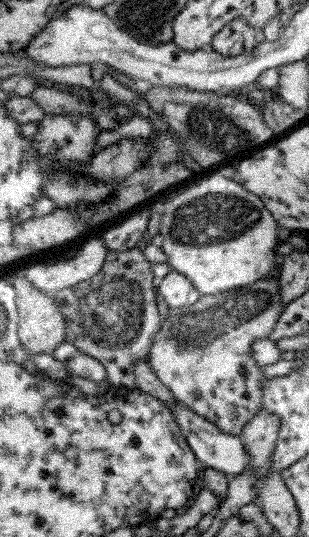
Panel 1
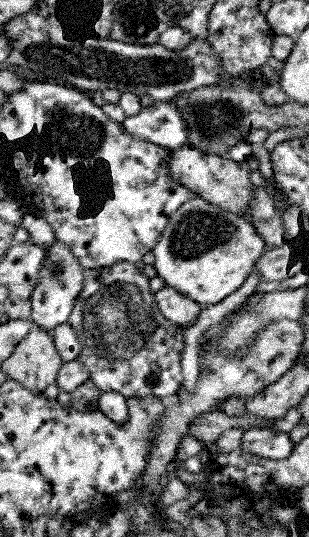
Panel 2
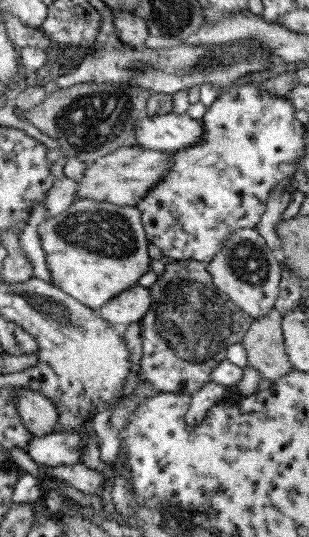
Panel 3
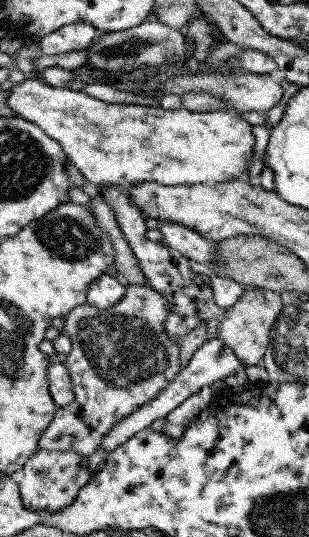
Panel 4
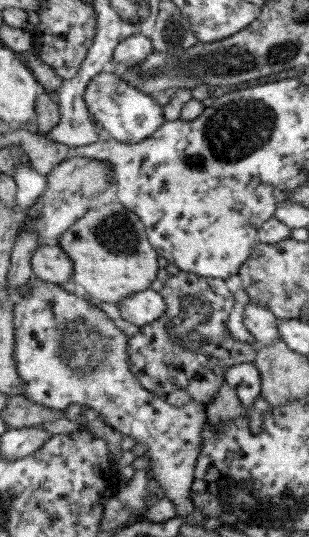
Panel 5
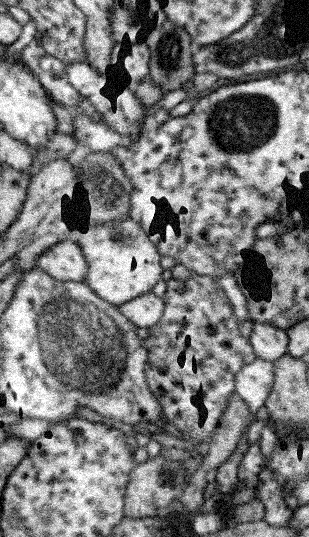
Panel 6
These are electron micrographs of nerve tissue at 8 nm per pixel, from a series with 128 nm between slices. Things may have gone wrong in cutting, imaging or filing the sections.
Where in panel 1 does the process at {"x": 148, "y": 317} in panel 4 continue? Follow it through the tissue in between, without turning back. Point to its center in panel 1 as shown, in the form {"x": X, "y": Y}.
{"x": 200, "y": 356}

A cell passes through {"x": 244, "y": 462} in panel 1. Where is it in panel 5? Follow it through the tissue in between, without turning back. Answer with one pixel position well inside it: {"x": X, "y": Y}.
{"x": 19, "y": 443}

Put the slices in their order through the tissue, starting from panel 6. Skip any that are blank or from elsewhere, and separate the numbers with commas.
6, 5, 2, 3, 1, 4

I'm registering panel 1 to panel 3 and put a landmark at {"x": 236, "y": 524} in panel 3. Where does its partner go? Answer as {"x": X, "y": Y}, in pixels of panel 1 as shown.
{"x": 70, "y": 518}

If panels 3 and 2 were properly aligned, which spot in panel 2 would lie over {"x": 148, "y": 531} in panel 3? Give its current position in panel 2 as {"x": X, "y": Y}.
{"x": 160, "y": 531}

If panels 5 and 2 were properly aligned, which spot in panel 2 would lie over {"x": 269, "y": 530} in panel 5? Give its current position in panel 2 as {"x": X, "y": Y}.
{"x": 39, "y": 530}

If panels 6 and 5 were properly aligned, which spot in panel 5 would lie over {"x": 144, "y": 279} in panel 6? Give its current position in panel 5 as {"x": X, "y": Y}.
{"x": 149, "y": 277}

